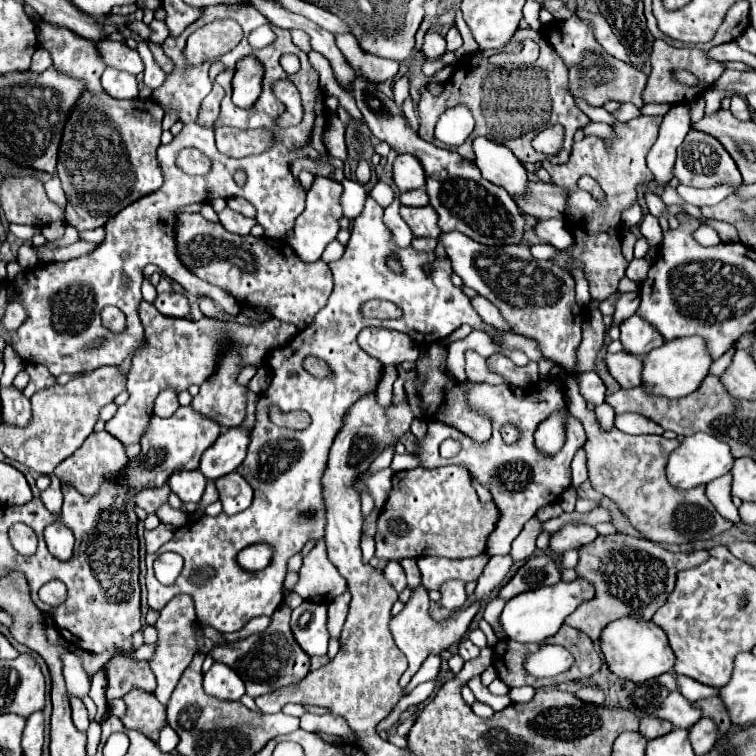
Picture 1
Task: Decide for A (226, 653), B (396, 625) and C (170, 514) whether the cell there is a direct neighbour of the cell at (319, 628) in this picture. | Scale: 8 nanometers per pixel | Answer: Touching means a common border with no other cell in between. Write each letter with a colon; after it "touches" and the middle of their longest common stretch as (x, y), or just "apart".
A: touches (295, 639)
B: apart
C: apart

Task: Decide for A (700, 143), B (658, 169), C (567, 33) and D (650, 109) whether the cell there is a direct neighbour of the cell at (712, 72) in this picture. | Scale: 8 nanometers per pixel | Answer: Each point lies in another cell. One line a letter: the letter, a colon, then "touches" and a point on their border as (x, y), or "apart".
A: apart
B: touches (679, 103)
C: touches (643, 89)
D: touches (658, 102)

